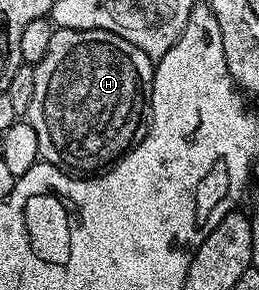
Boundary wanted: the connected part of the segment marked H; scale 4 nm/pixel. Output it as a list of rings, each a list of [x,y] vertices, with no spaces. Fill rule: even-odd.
[[[83,29],[68,36],[54,35],[47,55],[35,68],[38,78],[45,80],[46,77],[53,84],[39,83],[35,87],[27,114],[29,125],[35,127],[35,135],[39,135],[42,162],[69,171],[101,171],[112,166],[134,144],[143,125],[149,92],[153,89],[154,58],[111,31]]]

